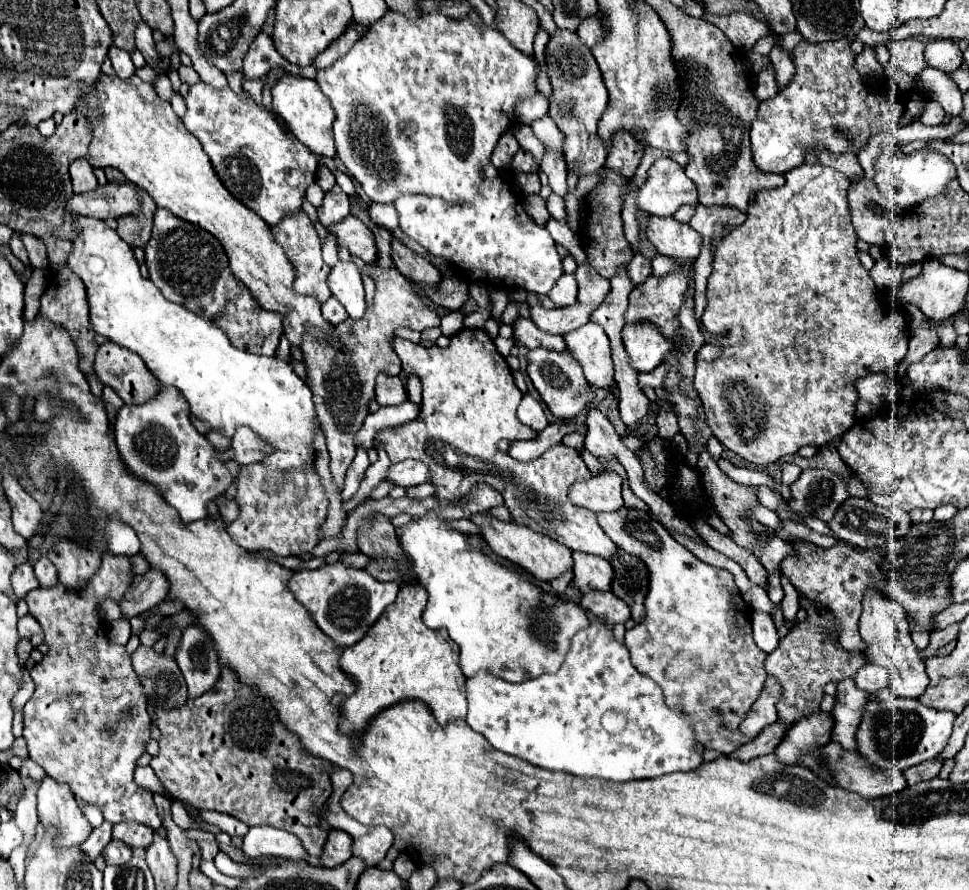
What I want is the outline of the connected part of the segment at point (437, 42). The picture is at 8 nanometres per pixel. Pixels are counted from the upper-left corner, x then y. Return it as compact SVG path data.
M388 10L378 22L374 22L368 32L356 40L356 44L350 48L350 52L342 58L338 58L330 68L318 70L316 82L320 90L330 98L336 122L334 122L334 140L336 140L336 152L344 166L348 168L350 176L354 176L370 202L394 202L398 194L402 192L414 192L414 194L426 194L426 196L440 196L448 202L466 202L470 200L482 182L482 168L490 162L490 154L494 146L498 144L500 136L518 124L516 118L516 106L536 94L536 62L516 50L508 38L504 38L502 32L486 26L486 24L474 24L468 16L462 20L446 18L444 14L422 14L418 18L406 18L402 14L394 14Z

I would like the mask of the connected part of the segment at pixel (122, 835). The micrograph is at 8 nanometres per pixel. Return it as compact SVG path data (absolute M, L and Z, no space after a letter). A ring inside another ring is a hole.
M122 822L122 824L116 824L112 830L112 838L118 838L132 848L150 846L152 834L154 830L150 830L148 826L142 826L140 822Z

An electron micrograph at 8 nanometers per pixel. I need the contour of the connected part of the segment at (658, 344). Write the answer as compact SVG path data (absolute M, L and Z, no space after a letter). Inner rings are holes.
M644 322L644 326L624 326L622 342L628 352L630 366L634 366L634 370L638 372L654 370L662 364L664 356L674 348L674 344L668 338L664 338L658 332L658 328L650 322Z

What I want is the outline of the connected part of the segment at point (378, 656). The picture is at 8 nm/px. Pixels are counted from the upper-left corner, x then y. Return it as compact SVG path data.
M418 584L402 586L396 602L390 606L390 610L386 610L386 614L382 614L382 618L378 618L378 622L368 630L368 634L354 646L344 648L340 668L354 682L356 692L350 696L344 696L344 694L334 696L334 706L338 706L340 710L340 722L338 722L340 734L346 734L358 742L362 734L366 732L368 722L372 722L376 714L406 700L426 702L426 706L432 710L438 724L466 718L466 706L468 706L466 676L462 674L462 668L460 668L460 648L448 636L446 630L430 630L428 626L424 626L422 610L426 608L426 600L428 600L428 594L422 586Z

